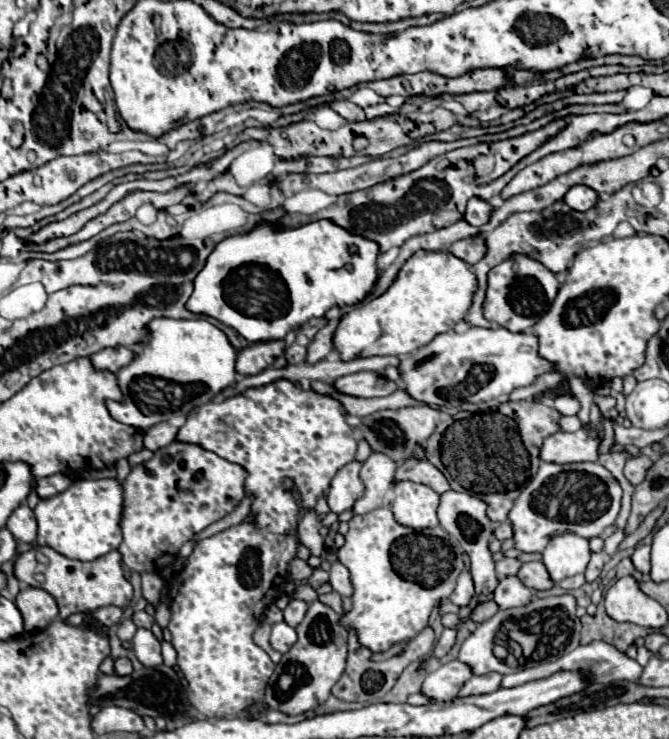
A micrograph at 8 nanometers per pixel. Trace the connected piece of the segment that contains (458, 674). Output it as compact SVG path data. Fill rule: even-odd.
M452 660L452 662L440 664L426 676L422 684L422 694L426 694L434 702L454 700L462 684L470 678L472 678L470 666L462 664L460 660Z

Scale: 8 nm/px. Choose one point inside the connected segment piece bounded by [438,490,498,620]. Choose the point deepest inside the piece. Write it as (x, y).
(463, 516)

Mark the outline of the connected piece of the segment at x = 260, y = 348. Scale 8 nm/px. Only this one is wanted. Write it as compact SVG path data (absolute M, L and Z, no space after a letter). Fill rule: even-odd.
M252 342L248 344L236 360L236 372L240 374L258 374L264 368L272 366L274 350L268 348L270 342Z

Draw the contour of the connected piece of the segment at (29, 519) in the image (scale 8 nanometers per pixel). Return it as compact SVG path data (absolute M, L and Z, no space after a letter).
M20 504L8 518L6 528L20 542L36 542L36 518L28 504Z

